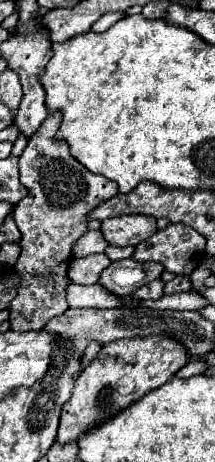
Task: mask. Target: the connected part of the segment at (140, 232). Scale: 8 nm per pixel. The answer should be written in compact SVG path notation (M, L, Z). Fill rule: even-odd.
M121 215L101 223L101 231L109 245L139 245L157 231L155 217L147 215Z

